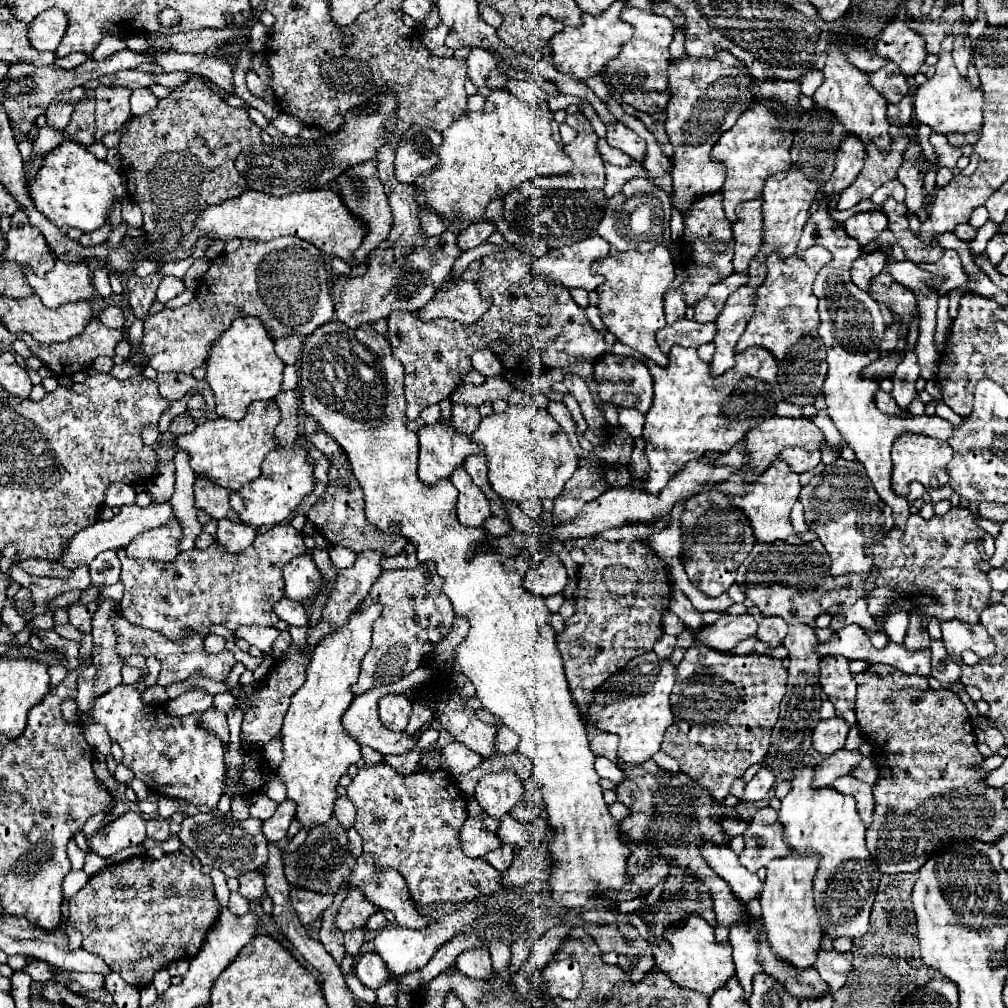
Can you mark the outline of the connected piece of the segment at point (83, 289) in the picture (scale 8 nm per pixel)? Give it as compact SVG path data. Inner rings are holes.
M56 260L54 268L44 278L28 270L24 272L24 276L34 288L34 294L38 294L44 306L48 306L50 310L60 308L66 302L90 300L94 296L90 268L84 262L66 264L62 260Z

